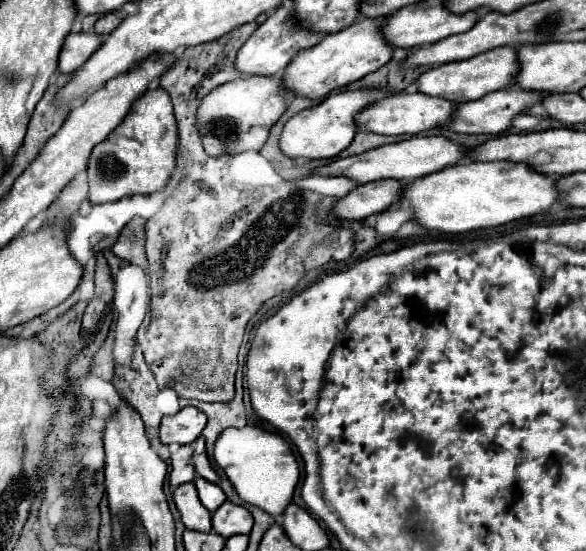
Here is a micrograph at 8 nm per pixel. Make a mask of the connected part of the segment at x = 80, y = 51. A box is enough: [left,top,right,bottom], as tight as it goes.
[59,32,103,74]

